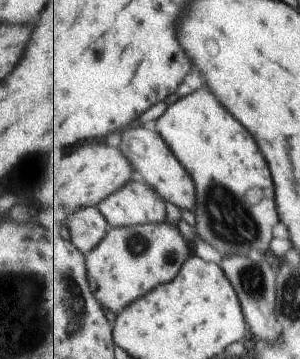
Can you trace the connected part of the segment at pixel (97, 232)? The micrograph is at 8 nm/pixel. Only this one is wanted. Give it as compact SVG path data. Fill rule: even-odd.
M81 207L63 216L61 221L65 234L87 256L111 229L109 221L97 207Z

